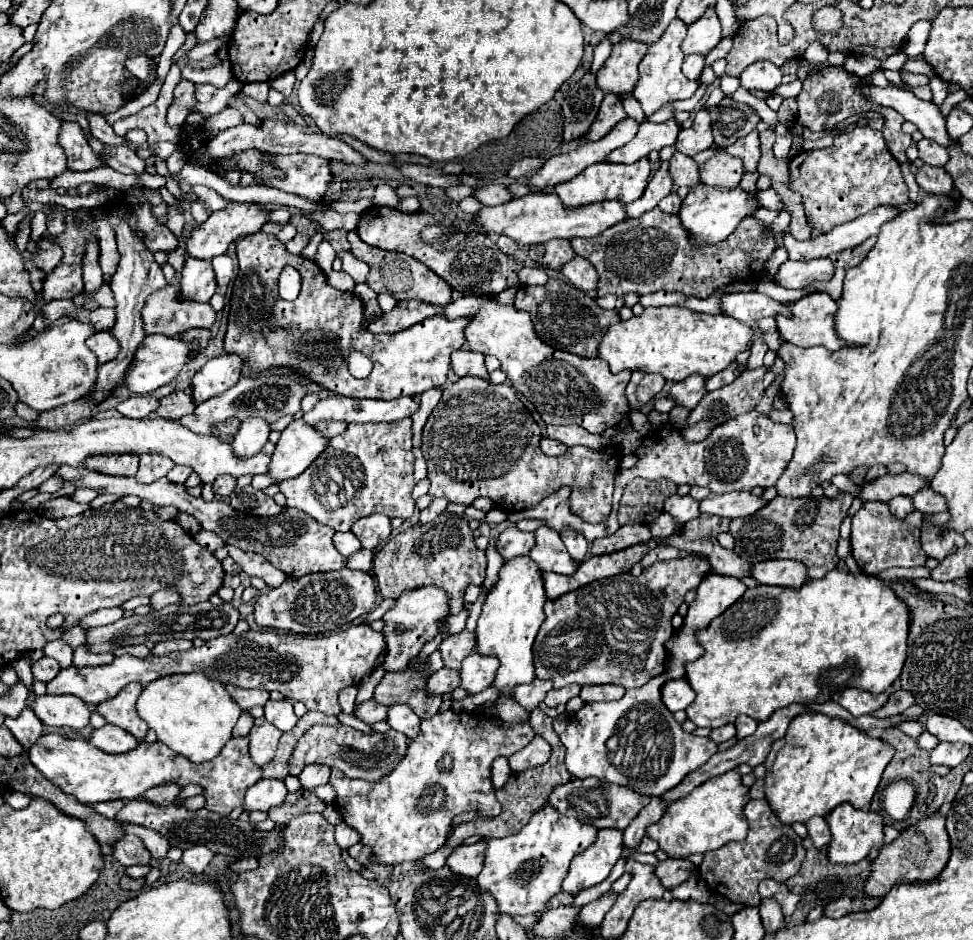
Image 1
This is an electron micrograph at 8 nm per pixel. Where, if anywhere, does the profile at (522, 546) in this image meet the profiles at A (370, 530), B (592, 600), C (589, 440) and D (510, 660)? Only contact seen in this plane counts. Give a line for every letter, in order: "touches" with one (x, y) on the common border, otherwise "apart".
A: apart
B: apart
C: apart
D: touches (516, 558)

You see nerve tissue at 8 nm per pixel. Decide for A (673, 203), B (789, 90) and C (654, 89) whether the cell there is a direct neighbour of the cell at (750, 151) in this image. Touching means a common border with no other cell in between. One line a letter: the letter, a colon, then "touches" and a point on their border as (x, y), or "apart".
A: apart
B: apart
C: apart

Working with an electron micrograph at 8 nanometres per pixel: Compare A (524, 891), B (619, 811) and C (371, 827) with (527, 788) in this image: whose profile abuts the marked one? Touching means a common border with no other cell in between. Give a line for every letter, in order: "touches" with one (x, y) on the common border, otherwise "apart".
A: touches (520, 828)
B: touches (556, 788)
C: touches (498, 805)

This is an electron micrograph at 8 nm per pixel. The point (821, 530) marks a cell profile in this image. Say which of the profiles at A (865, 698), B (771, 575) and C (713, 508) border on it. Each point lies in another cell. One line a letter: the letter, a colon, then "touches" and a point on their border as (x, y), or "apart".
A: apart
B: touches (786, 558)
C: touches (751, 513)

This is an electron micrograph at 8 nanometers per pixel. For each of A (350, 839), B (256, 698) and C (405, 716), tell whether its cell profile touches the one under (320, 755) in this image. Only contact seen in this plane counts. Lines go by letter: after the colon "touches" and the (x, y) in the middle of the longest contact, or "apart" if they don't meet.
A: apart
B: apart
C: touches (402, 733)

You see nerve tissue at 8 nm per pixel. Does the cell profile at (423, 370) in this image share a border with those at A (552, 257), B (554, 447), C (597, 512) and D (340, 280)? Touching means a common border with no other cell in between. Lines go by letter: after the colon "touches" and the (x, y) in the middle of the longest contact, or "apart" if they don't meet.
A: apart
B: apart
C: touches (450, 354)
D: touches (336, 288)

